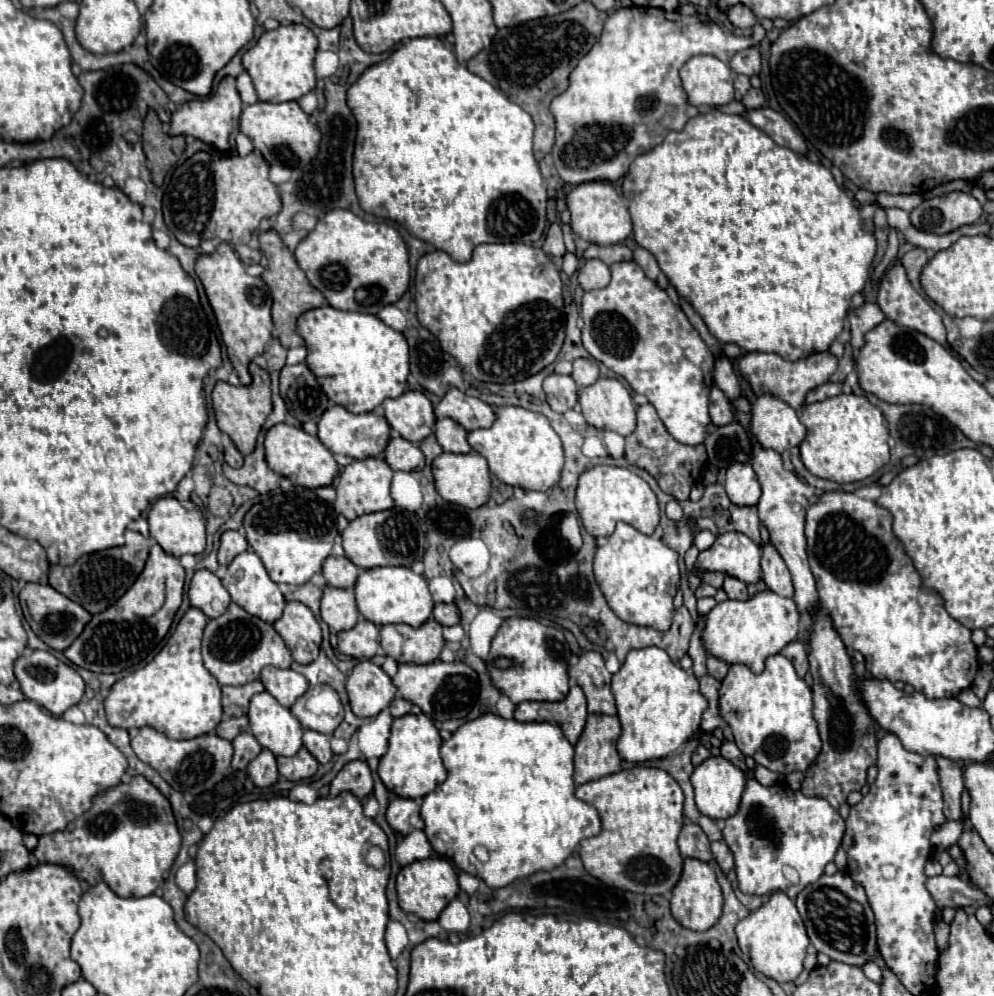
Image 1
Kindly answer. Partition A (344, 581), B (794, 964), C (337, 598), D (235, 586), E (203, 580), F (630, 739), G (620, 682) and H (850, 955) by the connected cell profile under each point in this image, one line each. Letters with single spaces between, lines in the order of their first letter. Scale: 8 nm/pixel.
A
B
C
D
E
F G
H

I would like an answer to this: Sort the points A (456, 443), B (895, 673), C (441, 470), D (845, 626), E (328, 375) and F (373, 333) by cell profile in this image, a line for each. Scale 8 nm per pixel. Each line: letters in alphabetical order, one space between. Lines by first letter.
A
B D
C
E F

